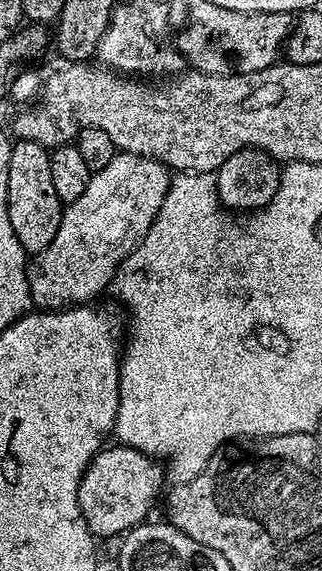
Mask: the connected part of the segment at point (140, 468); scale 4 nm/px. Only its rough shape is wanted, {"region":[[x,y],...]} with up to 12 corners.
{"region":[[131,447],[94,456],[78,490],[95,537],[147,522],[164,467]]}

